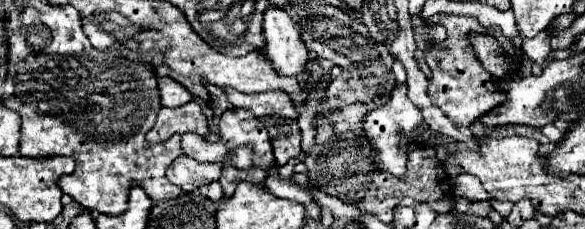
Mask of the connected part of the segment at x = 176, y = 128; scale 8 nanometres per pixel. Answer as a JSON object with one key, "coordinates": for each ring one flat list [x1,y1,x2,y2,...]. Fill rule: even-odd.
{"coordinates":[[188,102,178,108,166,108,162,106,154,128,146,134,148,142,162,142,168,140,172,134,184,134,184,132,196,132,200,136,206,136,206,118,196,102]]}

